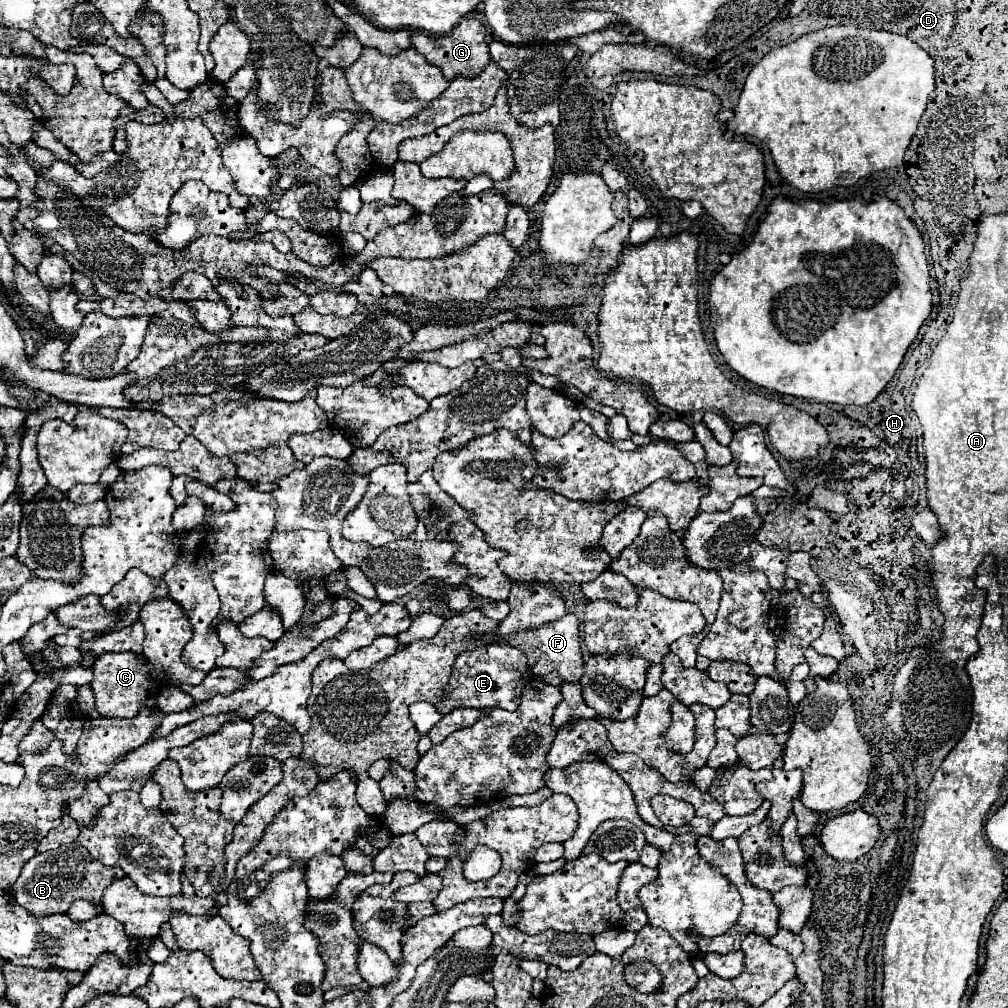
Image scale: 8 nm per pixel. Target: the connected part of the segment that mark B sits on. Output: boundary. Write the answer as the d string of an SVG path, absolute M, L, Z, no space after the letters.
M79 842L71 846L59 846L57 850L49 850L43 854L35 854L25 866L21 876L17 878L13 890L13 898L19 906L31 910L33 914L65 914L75 898L87 898L91 902L99 902L103 890L115 880L121 878L123 870L103 866L99 860L91 858Z

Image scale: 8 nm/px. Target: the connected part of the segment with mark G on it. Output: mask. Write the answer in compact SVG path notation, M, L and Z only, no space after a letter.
M463 18L461 24L443 38L429 38L423 32L413 32L411 34L411 46L419 54L423 54L429 64L441 68L441 72L447 80L453 80L455 76L471 78L471 76L479 74L491 62L489 48L487 48L487 30L477 18Z

